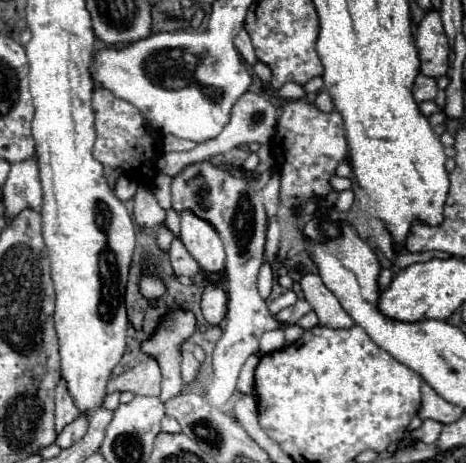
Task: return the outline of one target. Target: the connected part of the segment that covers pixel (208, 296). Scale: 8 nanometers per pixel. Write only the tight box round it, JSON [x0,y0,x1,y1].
[201,285,227,325]

